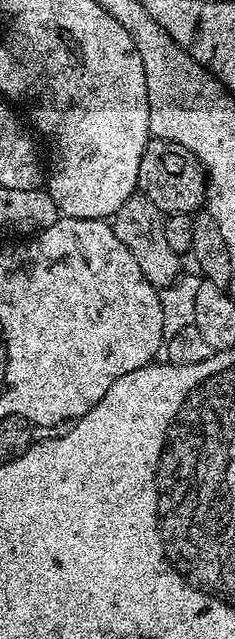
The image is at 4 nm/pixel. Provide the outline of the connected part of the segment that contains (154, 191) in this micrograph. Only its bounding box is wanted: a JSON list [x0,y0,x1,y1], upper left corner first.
[137,139,206,214]

